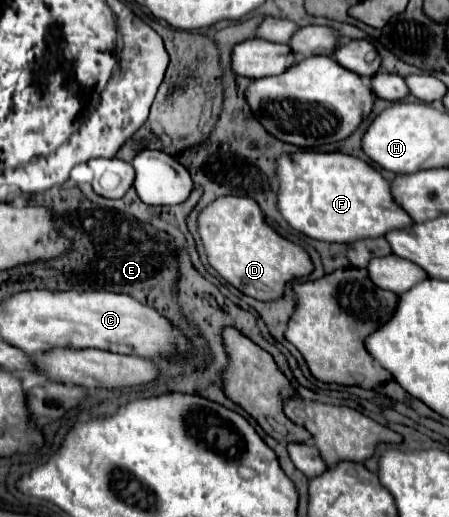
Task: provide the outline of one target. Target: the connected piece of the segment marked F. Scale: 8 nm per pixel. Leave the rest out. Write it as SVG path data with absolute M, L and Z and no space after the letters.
M298 149L296 153L284 153L276 157L276 177L278 177L278 211L286 219L286 223L312 237L318 241L328 241L328 243L350 243L354 239L364 239L364 237L382 237L392 229L400 229L412 223L408 213L400 209L392 195L390 195L390 181L386 181L374 167L368 163L344 155L344 153L320 153L320 151L310 151L310 149Z

